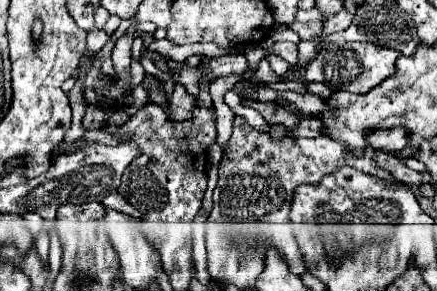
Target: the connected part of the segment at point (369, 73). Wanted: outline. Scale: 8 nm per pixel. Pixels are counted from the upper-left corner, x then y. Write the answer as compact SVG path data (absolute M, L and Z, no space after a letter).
M342 43L342 45L328 45L316 59L306 67L306 81L324 83L330 89L344 89L348 87L350 93L366 93L372 87L380 85L384 79L394 75L396 59L400 57L398 51L380 47L374 43Z

